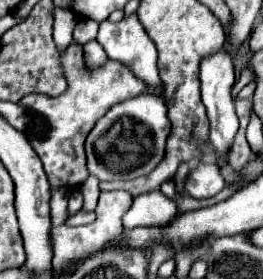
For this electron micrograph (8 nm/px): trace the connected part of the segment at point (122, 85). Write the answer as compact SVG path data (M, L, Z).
M72 43L68 51L62 57L62 67L68 79L68 91L58 97L48 97L48 95L28 95L28 99L22 99L20 105L28 107L32 113L42 119L44 127L48 129L42 135L30 133L32 147L36 151L44 171L48 173L48 179L52 183L52 189L56 187L78 187L86 181L88 169L86 169L86 155L84 155L84 141L96 121L104 117L112 105L122 103L126 99L138 97L142 93L154 93L160 95L162 87L150 87L142 79L134 77L128 67L124 67L118 61L106 59L104 65L88 69L84 61L84 49L82 45Z

